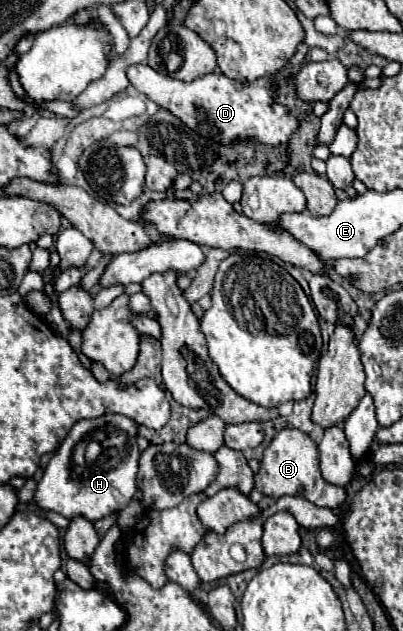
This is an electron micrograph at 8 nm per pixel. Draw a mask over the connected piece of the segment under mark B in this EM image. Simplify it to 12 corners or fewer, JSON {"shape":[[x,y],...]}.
{"shape":[[282,429],[256,473],[272,499],[300,495],[338,509],[346,491],[326,483],[318,447],[300,429]]}

